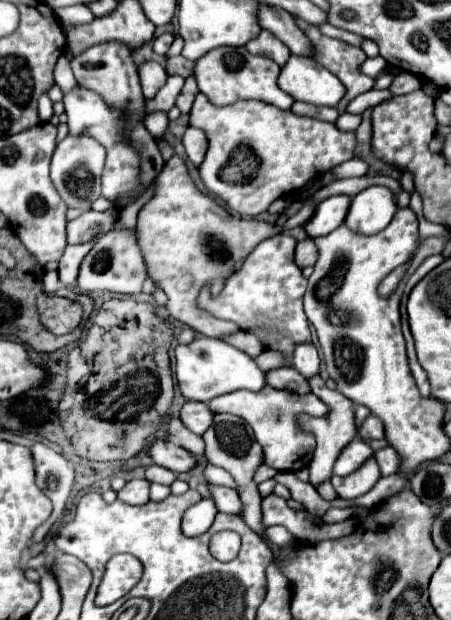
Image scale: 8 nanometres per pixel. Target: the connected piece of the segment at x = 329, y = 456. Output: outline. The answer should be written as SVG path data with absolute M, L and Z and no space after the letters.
M320 375L312 377L310 379L310 391L326 401L326 405L330 405L330 413L326 417L320 417L320 419L310 419L310 416L299 415L298 422L300 427L305 431L312 431L316 435L316 451L314 451L314 459L310 461L308 469L310 469L310 483L314 487L318 487L322 481L328 481L332 477L332 465L336 461L336 457L340 455L340 451L356 437L356 419L354 419L354 403L348 401L348 397L342 397L342 393L338 393L336 389L328 389L324 379Z

